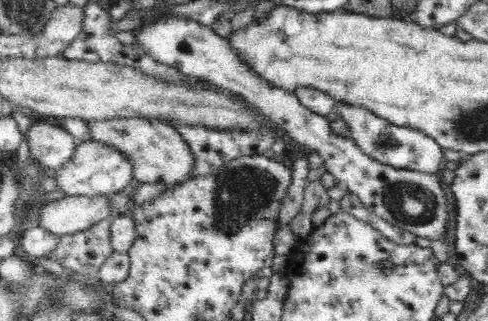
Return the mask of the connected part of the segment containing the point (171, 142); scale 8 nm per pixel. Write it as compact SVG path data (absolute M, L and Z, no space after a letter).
M126 116L86 121L88 140L115 147L131 163L132 176L138 181L181 184L192 167L191 151L183 137L169 123L153 117Z

